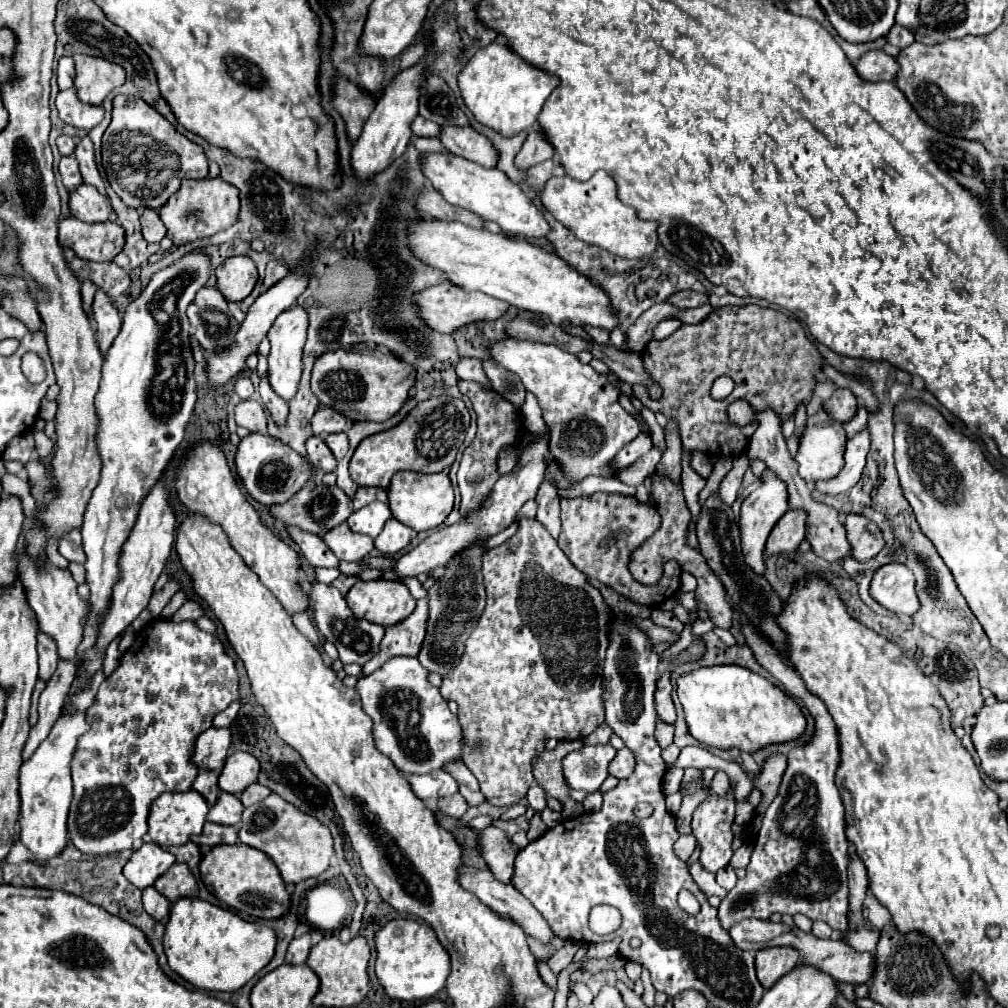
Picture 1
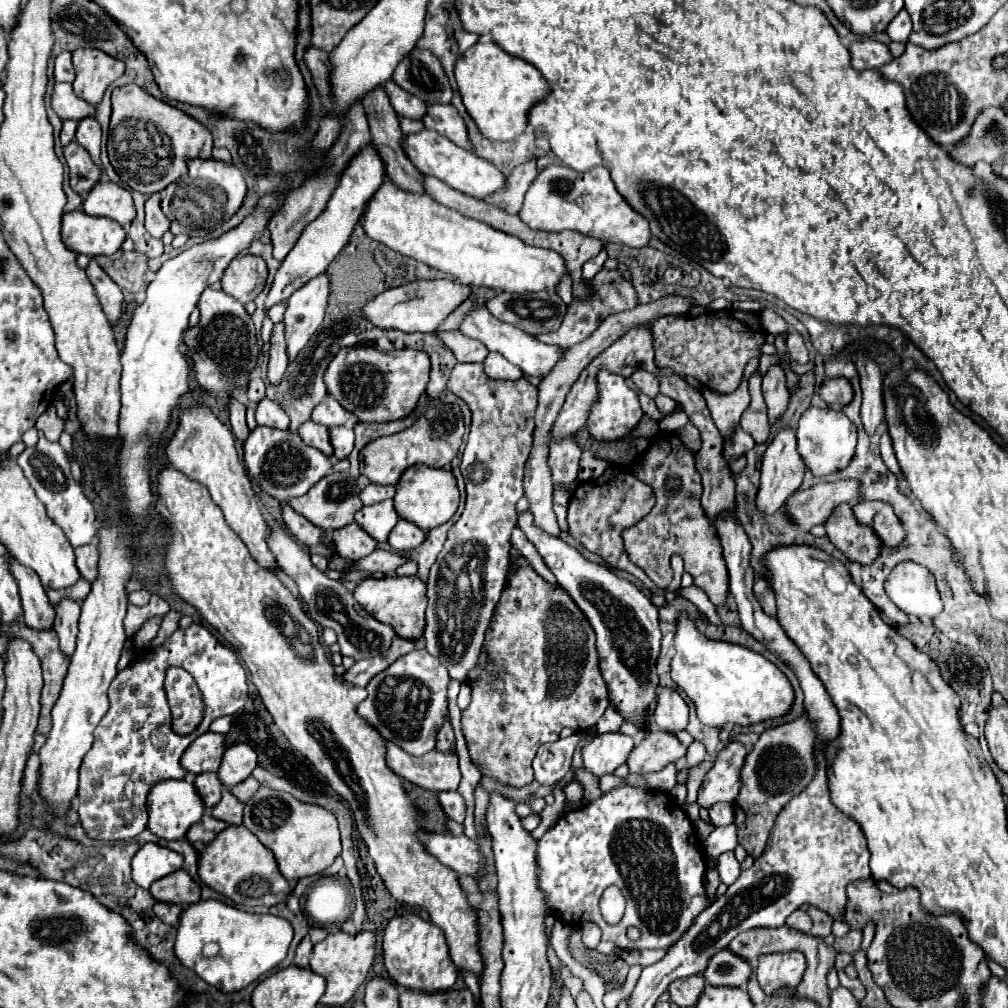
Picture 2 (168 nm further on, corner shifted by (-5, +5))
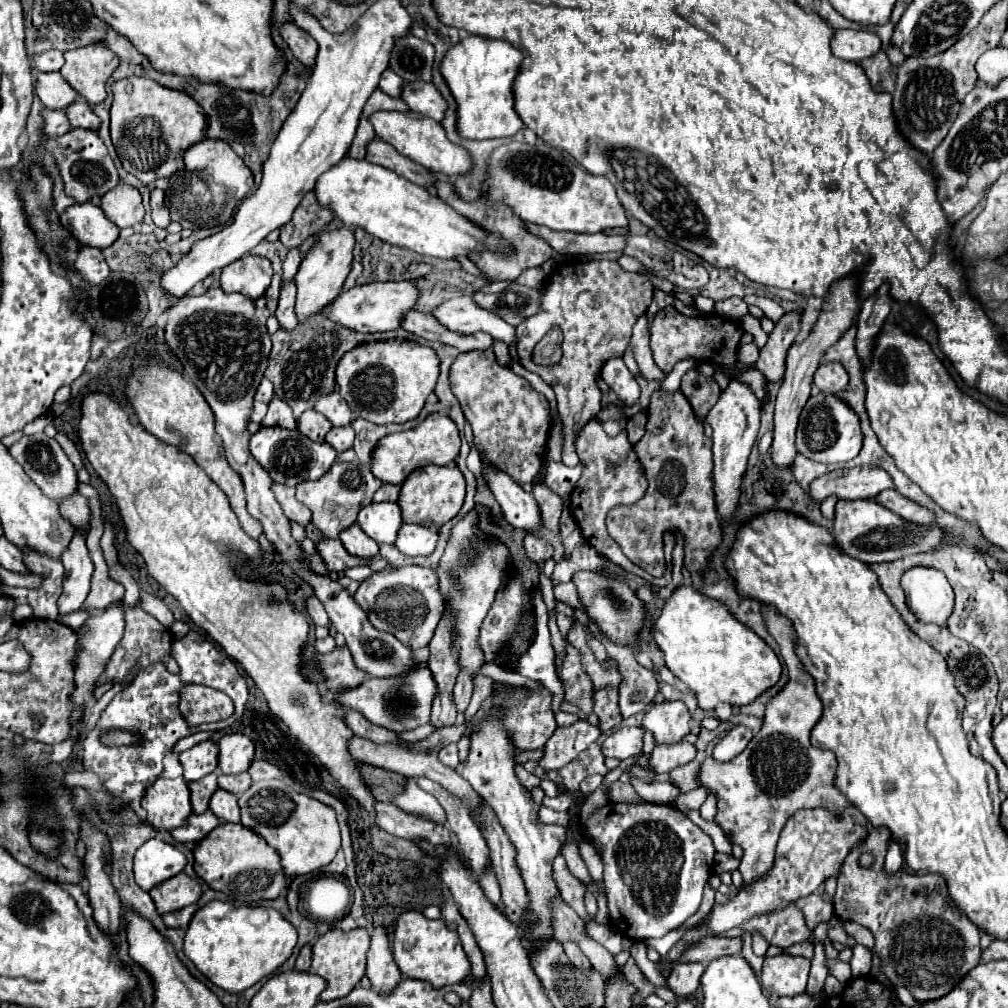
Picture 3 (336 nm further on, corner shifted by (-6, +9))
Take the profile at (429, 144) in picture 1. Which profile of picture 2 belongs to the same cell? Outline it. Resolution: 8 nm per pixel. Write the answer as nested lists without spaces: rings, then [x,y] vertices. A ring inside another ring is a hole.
[[[400,118],[400,126],[402,126],[402,132],[408,136],[408,134],[418,134],[424,130],[424,124],[418,120],[408,120],[408,118]]]

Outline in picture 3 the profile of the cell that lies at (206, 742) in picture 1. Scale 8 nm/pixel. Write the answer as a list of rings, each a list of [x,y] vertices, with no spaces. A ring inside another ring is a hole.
[[[212,740],[199,742],[197,746],[181,752],[179,760],[183,764],[183,778],[187,782],[193,782],[193,780],[199,780],[215,772],[218,765],[218,754],[218,743]]]

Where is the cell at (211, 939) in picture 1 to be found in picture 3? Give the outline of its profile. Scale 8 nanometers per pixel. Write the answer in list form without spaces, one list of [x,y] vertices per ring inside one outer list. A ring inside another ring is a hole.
[[[213,900],[205,908],[199,908],[195,918],[191,920],[185,936],[185,954],[207,980],[223,988],[225,992],[237,994],[251,988],[261,978],[273,974],[293,954],[295,944],[297,930],[275,908],[239,908],[229,902]]]

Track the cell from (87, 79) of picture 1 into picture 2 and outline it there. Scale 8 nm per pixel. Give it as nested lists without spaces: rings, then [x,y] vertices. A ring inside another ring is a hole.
[[[96,48],[74,50],[72,62],[76,70],[76,80],[72,84],[74,92],[90,104],[98,104],[104,96],[104,90],[124,74],[122,60],[112,58]]]

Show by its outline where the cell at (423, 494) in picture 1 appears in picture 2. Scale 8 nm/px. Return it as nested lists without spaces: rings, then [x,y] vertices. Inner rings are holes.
[[[410,466],[398,480],[396,484],[396,494],[394,494],[394,506],[400,518],[414,522],[422,530],[436,528],[444,522],[448,522],[456,508],[458,508],[460,492],[456,486],[456,478],[450,468],[432,468],[432,466]]]

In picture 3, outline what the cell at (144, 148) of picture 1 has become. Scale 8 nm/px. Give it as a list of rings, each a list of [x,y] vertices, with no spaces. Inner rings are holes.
[[[123,78],[111,84],[113,106],[111,106],[111,140],[115,144],[117,156],[127,172],[137,176],[143,184],[155,182],[155,178],[169,178],[183,168],[183,152],[195,142],[205,138],[205,116],[203,108],[191,100],[189,94],[179,90],[169,90],[151,78]]]

